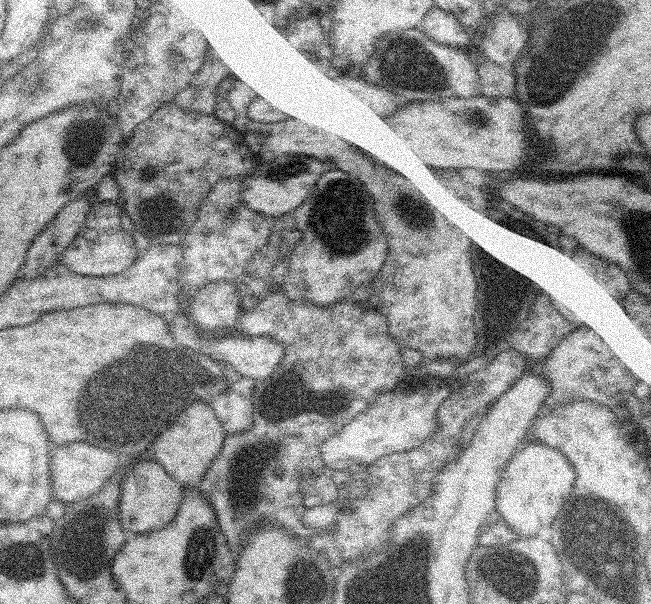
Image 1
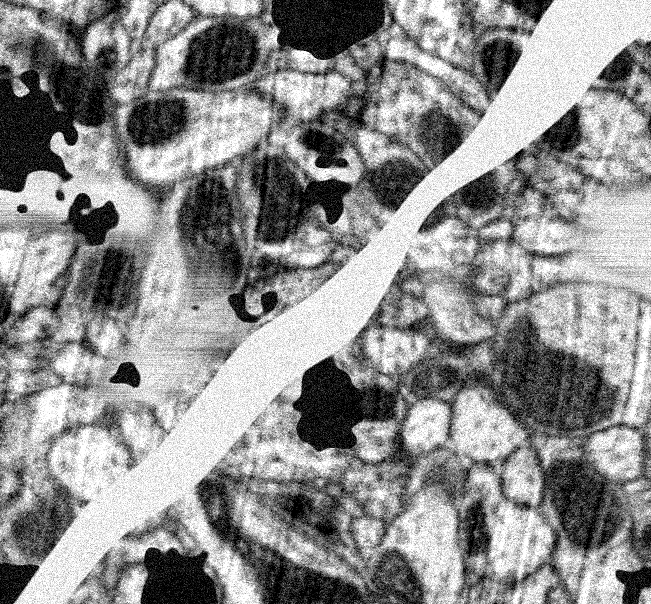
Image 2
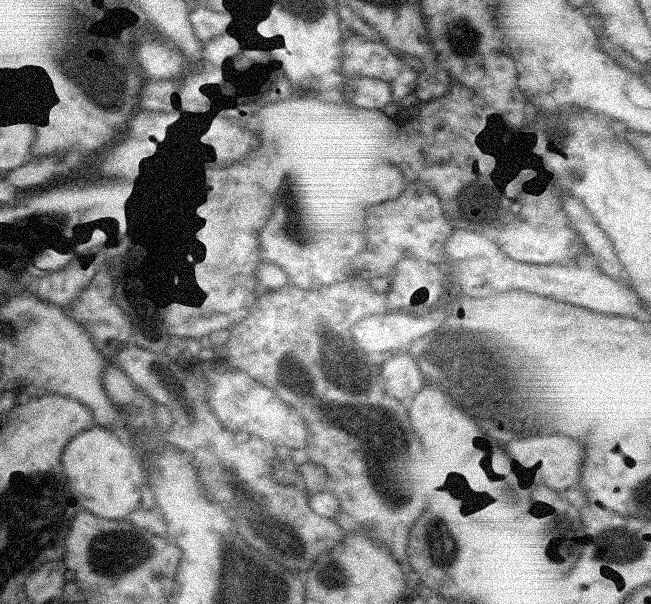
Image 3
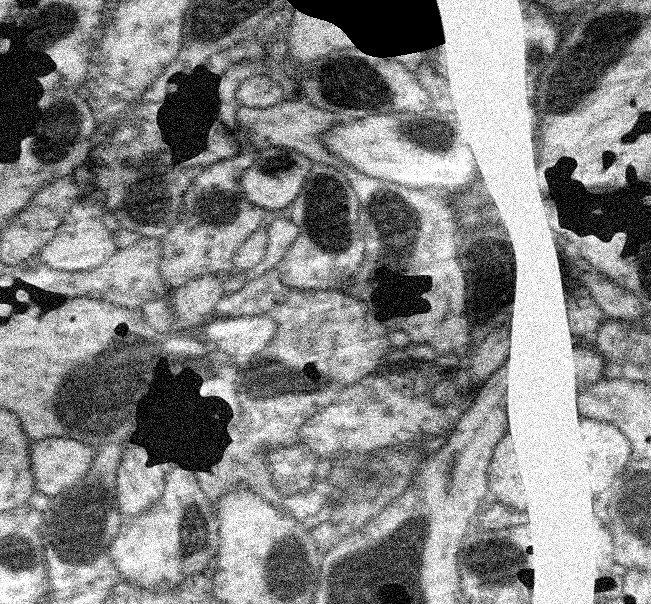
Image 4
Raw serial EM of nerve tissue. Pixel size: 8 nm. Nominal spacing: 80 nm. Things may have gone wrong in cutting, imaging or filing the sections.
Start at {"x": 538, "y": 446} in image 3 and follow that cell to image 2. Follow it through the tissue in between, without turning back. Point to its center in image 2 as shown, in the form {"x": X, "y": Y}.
{"x": 615, "y": 453}

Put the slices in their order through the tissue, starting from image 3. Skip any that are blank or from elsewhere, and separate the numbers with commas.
3, 1, 4, 2

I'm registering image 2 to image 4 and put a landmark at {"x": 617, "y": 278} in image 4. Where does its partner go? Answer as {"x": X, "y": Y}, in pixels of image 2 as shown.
{"x": 34, "y": 292}

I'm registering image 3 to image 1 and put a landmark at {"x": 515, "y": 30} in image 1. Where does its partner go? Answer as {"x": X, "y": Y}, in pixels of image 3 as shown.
{"x": 145, "y": 42}

